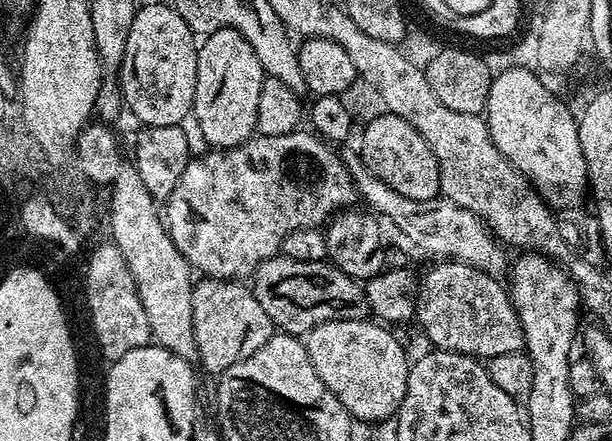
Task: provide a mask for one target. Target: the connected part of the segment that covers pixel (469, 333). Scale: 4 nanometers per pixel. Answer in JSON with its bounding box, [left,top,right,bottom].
[415,259,524,355]

